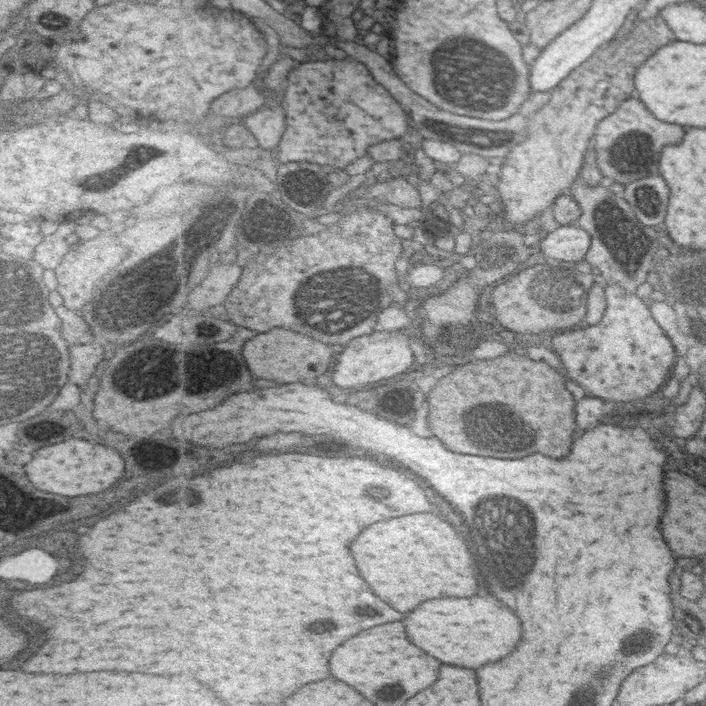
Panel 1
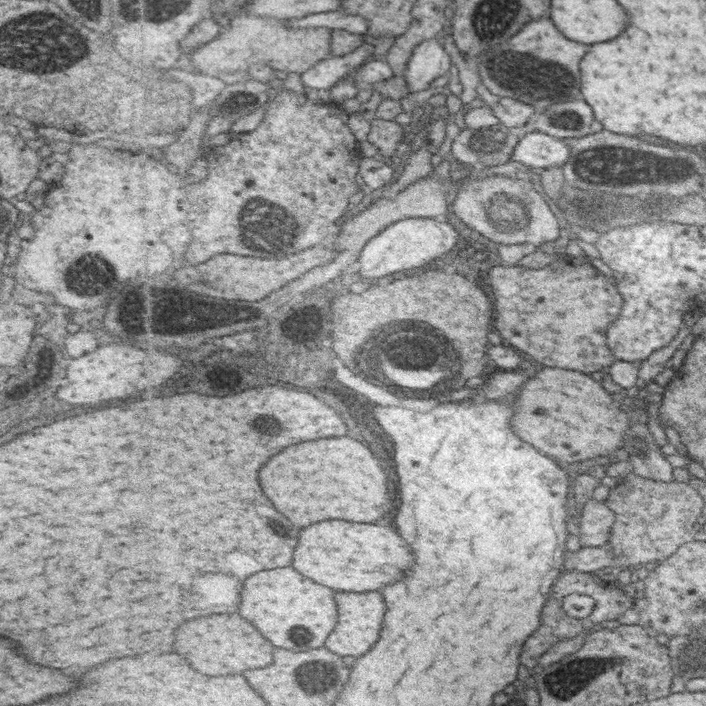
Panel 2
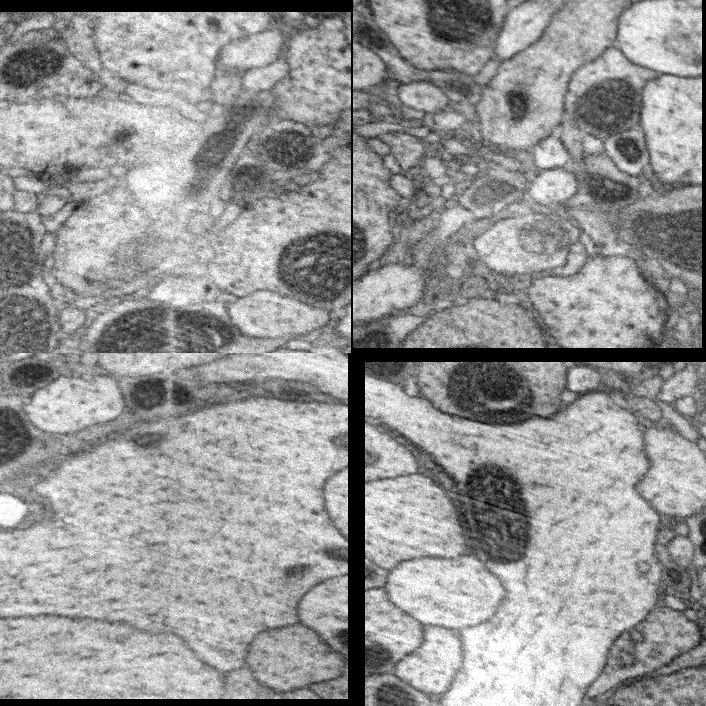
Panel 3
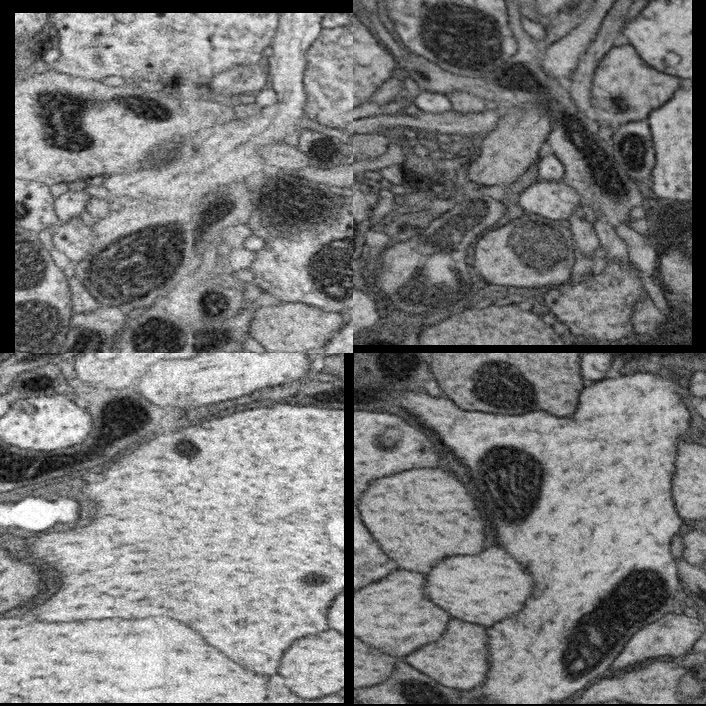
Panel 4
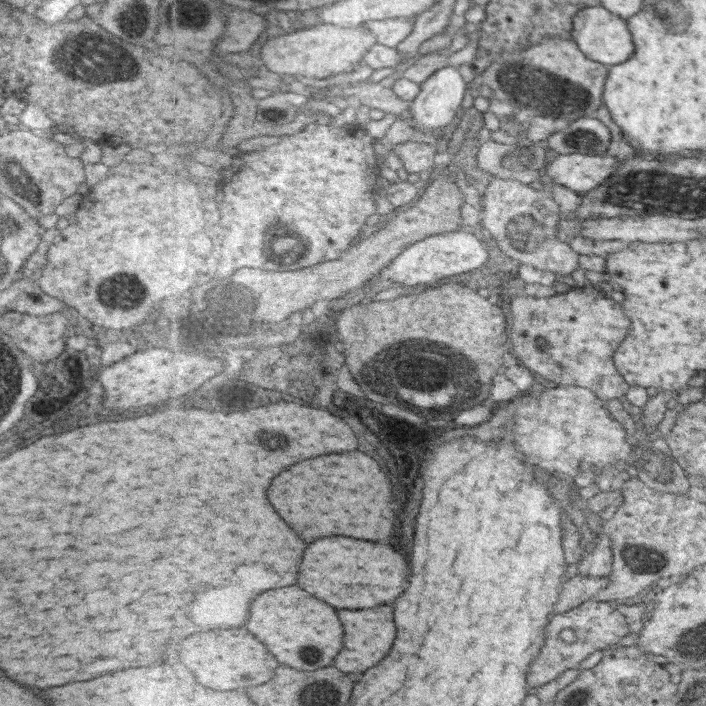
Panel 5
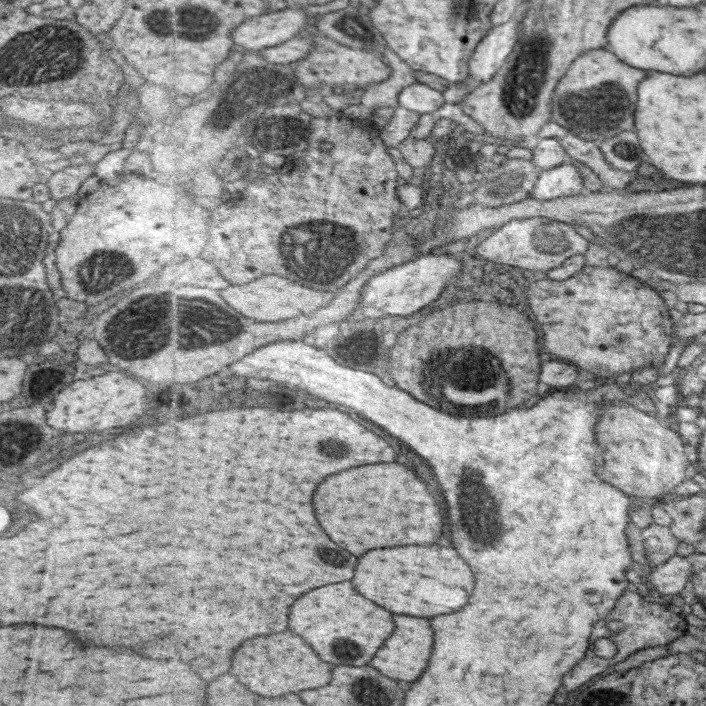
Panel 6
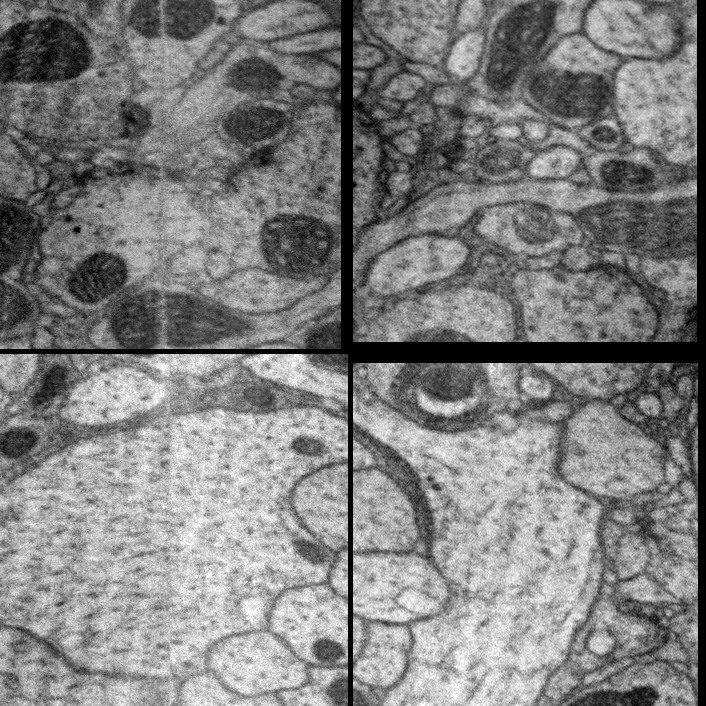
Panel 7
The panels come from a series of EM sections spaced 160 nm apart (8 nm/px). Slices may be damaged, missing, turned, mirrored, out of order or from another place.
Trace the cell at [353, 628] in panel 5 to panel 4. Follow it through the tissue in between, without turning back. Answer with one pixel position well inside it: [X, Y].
[462, 660]

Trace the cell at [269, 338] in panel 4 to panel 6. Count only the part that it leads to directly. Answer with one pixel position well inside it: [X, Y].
[274, 299]

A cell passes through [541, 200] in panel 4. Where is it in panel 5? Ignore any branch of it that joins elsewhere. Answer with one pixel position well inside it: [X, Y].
[584, 172]

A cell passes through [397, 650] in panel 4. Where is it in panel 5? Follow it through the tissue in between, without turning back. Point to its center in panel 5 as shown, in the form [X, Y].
[304, 633]

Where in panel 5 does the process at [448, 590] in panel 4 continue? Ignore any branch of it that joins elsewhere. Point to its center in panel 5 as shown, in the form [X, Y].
[350, 574]

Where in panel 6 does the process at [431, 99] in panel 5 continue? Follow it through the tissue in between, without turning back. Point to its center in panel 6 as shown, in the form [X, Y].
[496, 48]

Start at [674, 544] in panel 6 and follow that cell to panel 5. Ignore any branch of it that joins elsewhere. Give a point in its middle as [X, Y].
[599, 562]

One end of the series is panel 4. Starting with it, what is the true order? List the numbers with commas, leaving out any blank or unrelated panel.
4, 1, 3, 6, 7, 2, 5

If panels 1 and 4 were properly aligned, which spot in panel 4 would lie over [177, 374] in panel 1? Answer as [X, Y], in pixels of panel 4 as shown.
[184, 339]

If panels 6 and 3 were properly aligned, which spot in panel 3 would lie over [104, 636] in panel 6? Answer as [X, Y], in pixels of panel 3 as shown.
[99, 628]

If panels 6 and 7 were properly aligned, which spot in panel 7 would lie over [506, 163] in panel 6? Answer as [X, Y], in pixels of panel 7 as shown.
[496, 152]

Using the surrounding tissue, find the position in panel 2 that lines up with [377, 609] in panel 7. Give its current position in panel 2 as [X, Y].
[363, 580]

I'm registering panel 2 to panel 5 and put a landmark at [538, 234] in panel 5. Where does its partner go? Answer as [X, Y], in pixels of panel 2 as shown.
[509, 212]

